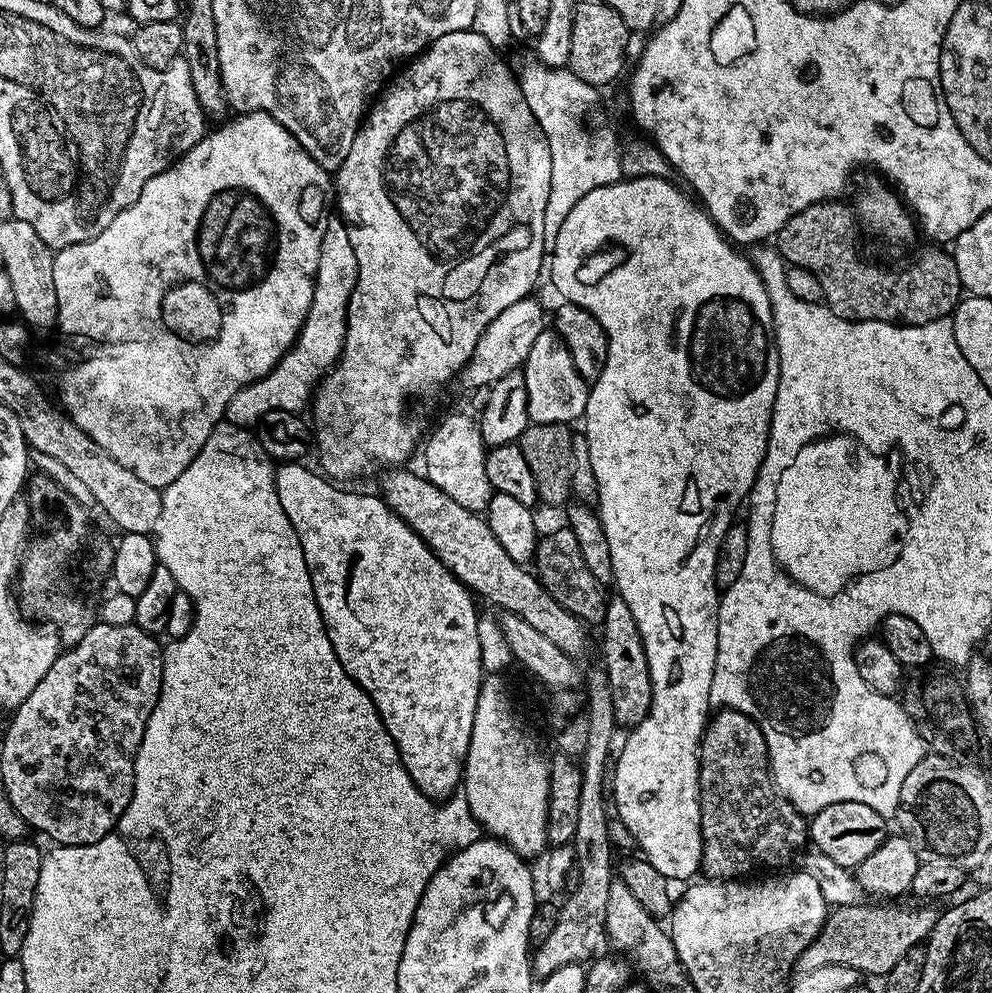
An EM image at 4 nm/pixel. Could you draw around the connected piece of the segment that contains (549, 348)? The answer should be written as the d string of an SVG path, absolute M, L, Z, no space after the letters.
M545 330L538 334L534 346L530 346L530 354L524 359L522 375L526 382L528 419L531 423L571 425L572 420L579 421L583 417L590 384L574 366L570 350L555 331Z

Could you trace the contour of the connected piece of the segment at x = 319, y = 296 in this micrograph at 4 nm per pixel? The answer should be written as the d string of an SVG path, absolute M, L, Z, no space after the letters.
M339 218L328 221L315 277L314 298L310 302L306 322L292 343L292 349L276 363L274 370L238 390L238 394L230 398L224 411L227 423L251 429L260 421L262 414L270 414L270 410L303 413L309 407L320 381L339 360L346 338L348 304L358 282L358 258L354 258L354 246L350 246L348 228Z

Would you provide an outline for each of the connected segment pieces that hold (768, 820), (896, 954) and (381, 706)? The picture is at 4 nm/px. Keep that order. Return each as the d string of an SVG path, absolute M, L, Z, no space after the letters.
M721 707L716 713L704 729L699 750L703 875L710 880L739 880L751 877L748 875L755 868L784 868L795 858L796 851L798 856L809 843L808 820L778 795L770 779L768 751L759 724L735 708Z
M857 902L854 904L841 904L833 907L828 914L828 921L822 926L820 933L802 950L802 954L796 959L795 967L800 972L815 970L818 966L826 966L827 963L841 963L842 966L853 967L862 974L868 972L872 976L887 977L888 971L906 954L906 950L921 947L927 941L929 934L936 925L937 909L932 906L920 906L924 908L879 908L876 902Z
M368 692L390 738L394 738L406 774L433 802L443 802L461 787L464 761L468 759L470 738L474 730L474 710L480 692Z

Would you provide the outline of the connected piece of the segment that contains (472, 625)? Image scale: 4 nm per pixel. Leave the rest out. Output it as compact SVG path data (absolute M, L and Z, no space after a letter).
M284 462L275 469L278 502L282 502L282 510L286 510L286 518L294 526L298 534L298 542L302 542L302 554L306 558L306 566L310 570L310 578L314 586L314 598L318 610L324 619L330 642L334 646L334 654L338 654L338 662L354 678L358 686L364 684L480 684L485 675L484 664L480 661L480 643L478 642L477 601L468 587L455 576L442 561L422 542L422 538L379 495L363 496L360 492L347 492L347 487L325 478L319 471L311 472L304 462Z

